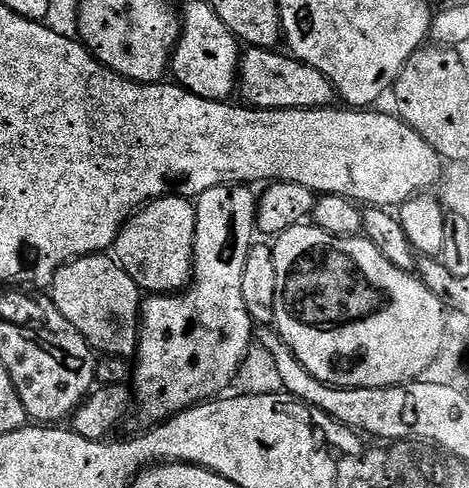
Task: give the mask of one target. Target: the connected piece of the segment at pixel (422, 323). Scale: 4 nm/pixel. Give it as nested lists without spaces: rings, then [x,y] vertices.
[[[300,223],[297,225],[291,225],[288,229],[282,230],[274,238],[273,241],[273,263],[277,267],[277,307],[275,308],[275,324],[274,328],[278,330],[280,336],[283,337],[284,343],[288,345],[291,349],[293,355],[300,361],[303,365],[305,371],[309,373],[311,376],[315,376],[317,380],[323,381],[327,385],[334,385],[337,388],[341,389],[351,389],[351,388],[389,388],[391,386],[399,387],[406,382],[414,382],[416,379],[419,379],[422,375],[422,372],[425,371],[427,367],[434,360],[440,359],[441,354],[444,352],[443,348],[440,346],[440,342],[443,340],[443,317],[446,312],[445,302],[443,298],[438,297],[437,295],[433,295],[433,291],[429,291],[429,287],[425,287],[423,285],[422,280],[414,272],[407,272],[405,270],[399,270],[393,263],[389,261],[378,250],[377,247],[374,246],[374,243],[368,241],[367,238],[363,235],[358,237],[338,237],[337,235],[329,235],[325,231],[321,231],[314,223]]]

